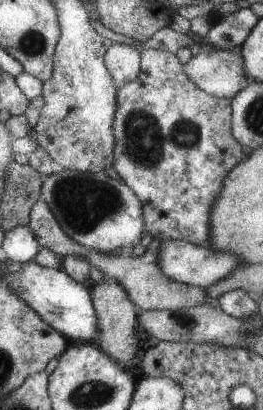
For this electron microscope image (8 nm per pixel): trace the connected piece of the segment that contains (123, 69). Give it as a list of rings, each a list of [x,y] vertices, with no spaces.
[[[111,45],[105,55],[105,61],[109,71],[112,71],[118,90],[125,87],[125,83],[139,79],[142,70],[142,52],[137,51],[133,46]]]

